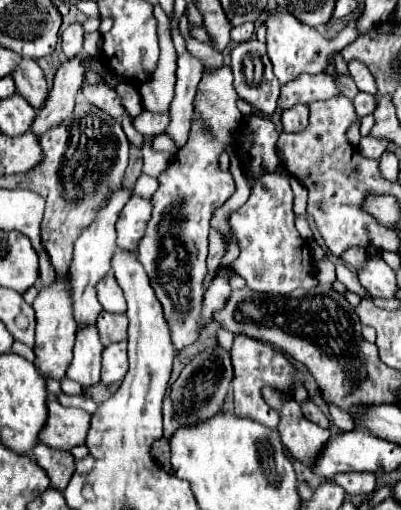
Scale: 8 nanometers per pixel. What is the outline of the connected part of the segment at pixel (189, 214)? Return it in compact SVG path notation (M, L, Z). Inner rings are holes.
M231 66L215 70L203 68L203 78L193 102L193 124L189 140L177 150L167 170L159 174L159 188L151 198L153 212L145 236L139 244L137 258L143 264L151 286L163 304L167 324L171 328L173 346L177 352L193 344L197 334L197 318L203 300L203 278L207 274L207 238L209 220L217 206L221 206L233 192L233 176L219 170L219 156L231 146L233 130L243 116L237 106Z

